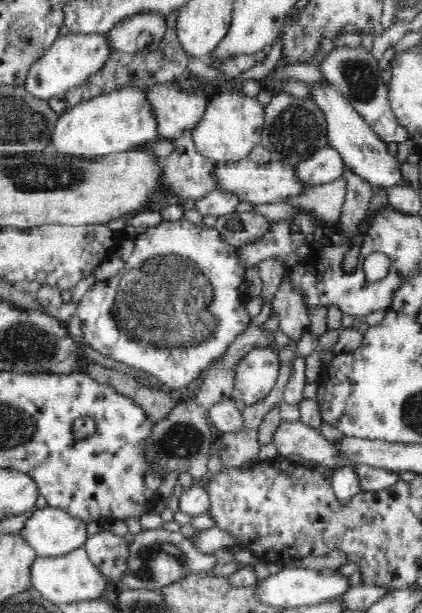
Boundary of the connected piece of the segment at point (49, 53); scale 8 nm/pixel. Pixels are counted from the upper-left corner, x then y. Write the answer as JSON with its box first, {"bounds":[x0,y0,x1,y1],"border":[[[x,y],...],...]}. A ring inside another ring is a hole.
{"bounds":[25,34,113,100],"border":[[[74,34],[58,36],[58,39],[38,59],[28,72],[25,89],[36,98],[50,100],[70,92],[74,87],[85,83],[106,65],[113,53],[112,42],[108,34]]]}

